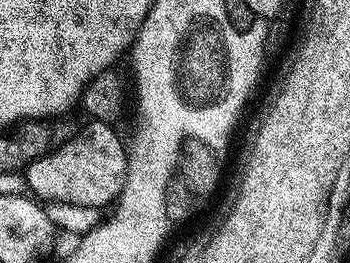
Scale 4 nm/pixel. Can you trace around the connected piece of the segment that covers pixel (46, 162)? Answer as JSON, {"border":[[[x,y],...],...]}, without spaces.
{"border":[[[90,119],[89,125],[78,127],[75,138],[59,150],[32,160],[23,175],[28,188],[38,201],[74,203],[104,209],[120,196],[129,169],[127,144],[117,137],[117,128],[102,120]]]}

